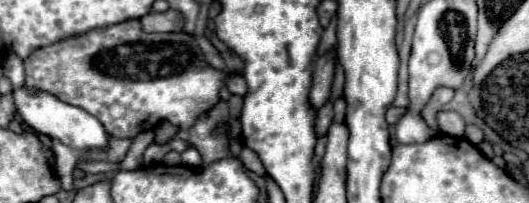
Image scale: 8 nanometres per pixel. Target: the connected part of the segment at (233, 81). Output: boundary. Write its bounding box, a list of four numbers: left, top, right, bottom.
[227,74,247,96]

